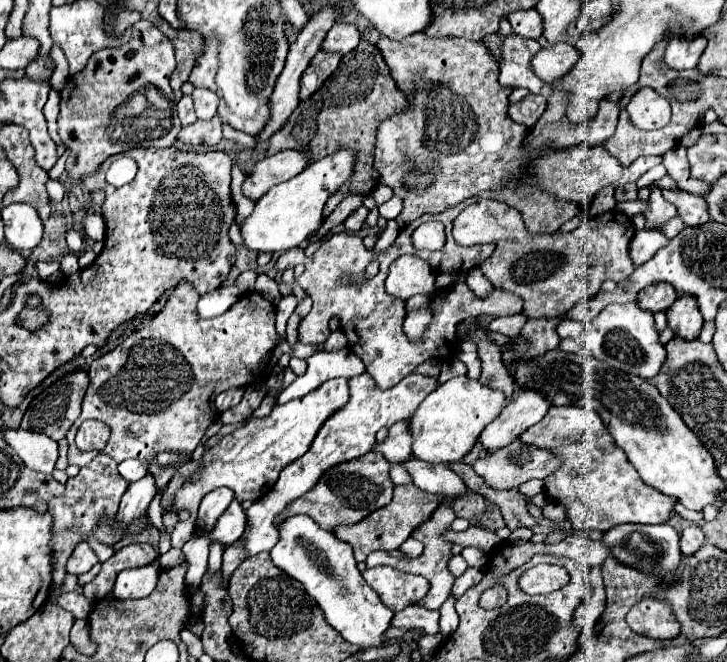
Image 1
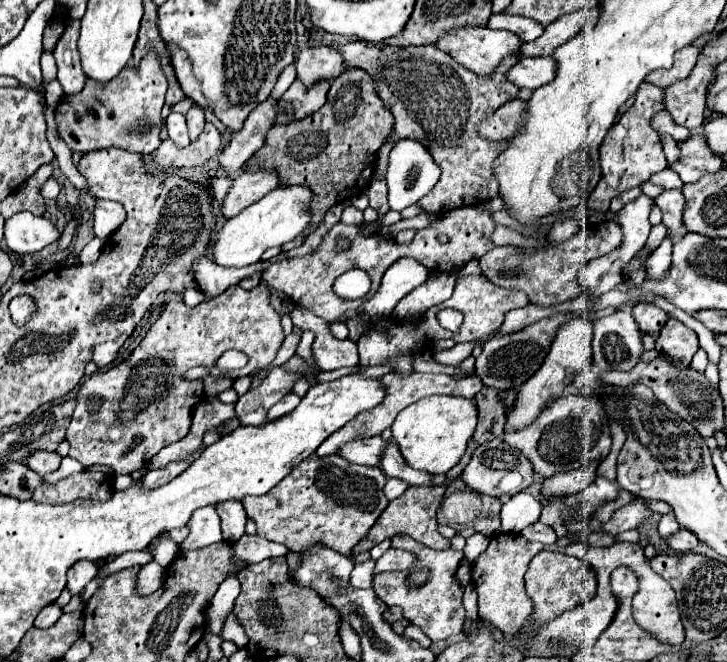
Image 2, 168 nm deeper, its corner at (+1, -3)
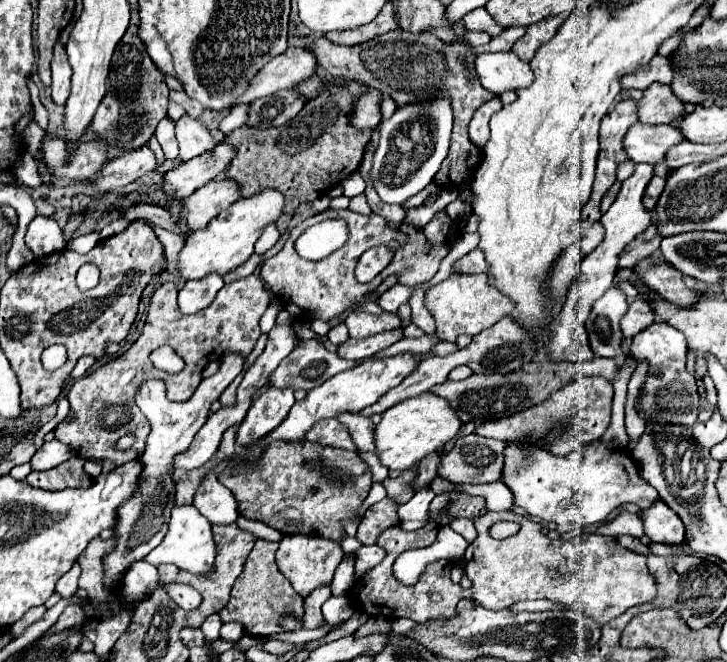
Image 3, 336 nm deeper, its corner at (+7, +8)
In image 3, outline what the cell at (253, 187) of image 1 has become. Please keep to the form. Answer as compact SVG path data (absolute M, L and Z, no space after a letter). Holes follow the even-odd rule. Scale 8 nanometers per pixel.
M210 181L196 189L190 197L182 201L180 221L190 229L202 229L214 219L222 209L230 207L240 199L238 181Z

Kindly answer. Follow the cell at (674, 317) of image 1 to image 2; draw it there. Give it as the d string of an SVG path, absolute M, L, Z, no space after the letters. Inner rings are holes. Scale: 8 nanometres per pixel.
M670 318L656 338L656 350L674 362L688 366L698 350L698 336L680 320Z

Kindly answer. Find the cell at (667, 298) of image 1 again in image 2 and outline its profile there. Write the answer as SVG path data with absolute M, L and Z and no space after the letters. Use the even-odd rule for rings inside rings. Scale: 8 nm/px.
M640 302L640 304L636 304L634 310L632 310L632 314L634 314L640 330L642 332L650 332L650 334L660 332L662 326L668 320L668 314L662 308L658 308L656 304L652 304L652 302Z

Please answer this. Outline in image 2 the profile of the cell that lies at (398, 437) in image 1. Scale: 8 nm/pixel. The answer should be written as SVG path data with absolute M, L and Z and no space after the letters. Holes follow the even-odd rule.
M380 436L364 438L364 440L354 440L348 442L342 450L340 456L354 462L354 464L368 464L368 466L378 466L380 464L380 452L392 444L392 440L384 440Z

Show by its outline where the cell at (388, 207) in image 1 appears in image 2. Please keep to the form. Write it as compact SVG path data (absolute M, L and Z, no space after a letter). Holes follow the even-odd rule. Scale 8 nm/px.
M400 140L390 152L390 164L388 164L388 174L386 174L390 208L400 212L406 206L416 204L422 196L426 196L434 188L438 178L440 178L440 168L434 164L434 160L428 154L428 150L420 142Z

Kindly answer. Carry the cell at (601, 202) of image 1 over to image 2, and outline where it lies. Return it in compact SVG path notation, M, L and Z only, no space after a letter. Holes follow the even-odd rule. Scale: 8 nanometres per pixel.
M642 82L636 92L636 102L622 114L622 118L608 130L608 136L604 138L604 144L600 146L600 168L602 168L602 180L598 182L596 190L592 192L588 206L594 212L590 222L604 220L600 214L608 210L610 200L624 190L630 190L634 186L640 186L650 178L650 174L664 170L666 156L662 152L660 144L660 132L656 132L650 126L650 120L654 114L666 110L664 108L664 88L656 88L654 84Z

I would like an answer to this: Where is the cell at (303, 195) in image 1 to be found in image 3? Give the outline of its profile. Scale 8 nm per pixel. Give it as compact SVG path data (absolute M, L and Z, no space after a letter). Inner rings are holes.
M266 189L250 199L236 201L234 205L218 213L218 217L214 217L208 227L188 235L182 251L178 253L176 267L180 271L180 277L184 281L202 279L210 273L218 273L224 277L232 269L240 267L254 253L254 243L260 237L262 227L274 223L282 215L282 209L284 209L284 195L274 189Z

